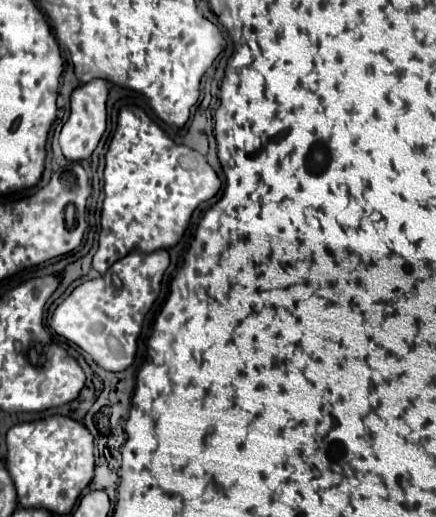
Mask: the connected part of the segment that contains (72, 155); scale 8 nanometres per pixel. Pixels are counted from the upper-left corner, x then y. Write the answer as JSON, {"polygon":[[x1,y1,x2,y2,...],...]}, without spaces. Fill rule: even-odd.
{"polygon":[[104,79,84,83,78,89,74,89,70,97,70,117,60,133,60,149,66,161,84,161,90,159,90,155,94,153,100,137,106,131,106,99,108,99,108,85]]}

